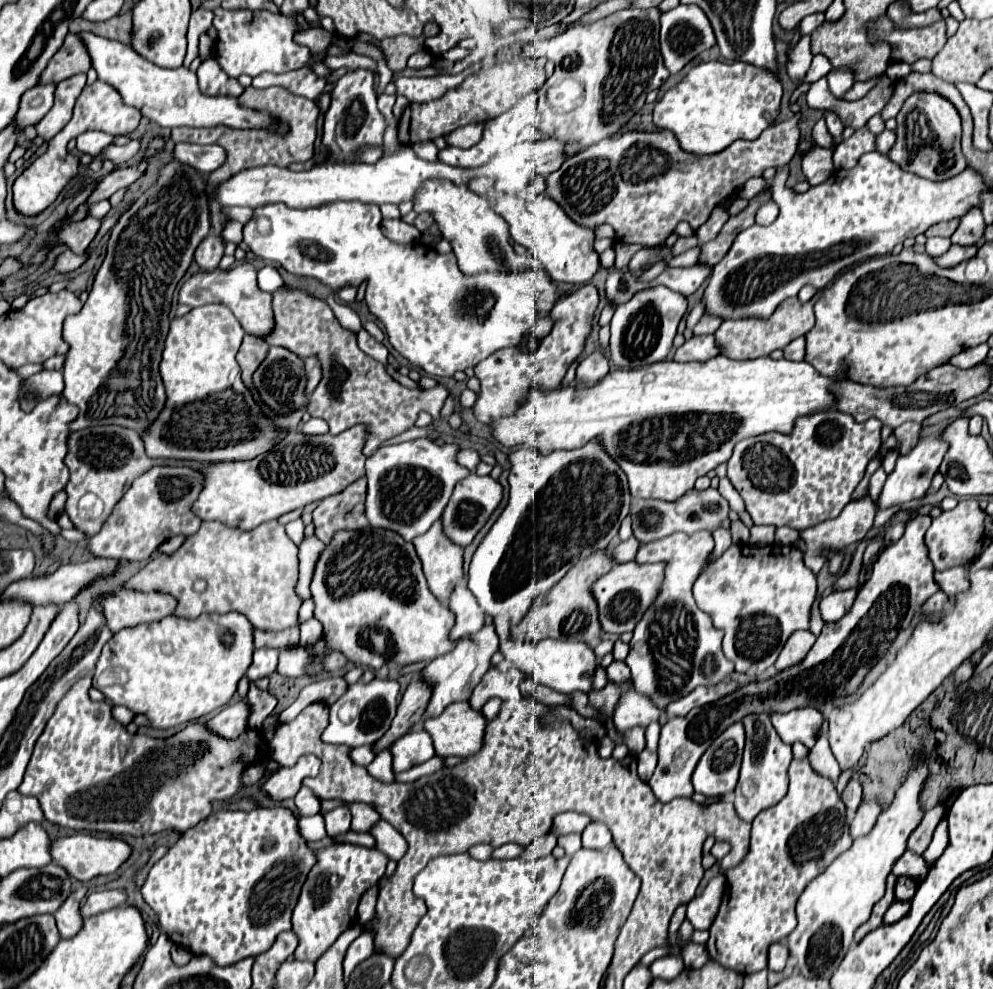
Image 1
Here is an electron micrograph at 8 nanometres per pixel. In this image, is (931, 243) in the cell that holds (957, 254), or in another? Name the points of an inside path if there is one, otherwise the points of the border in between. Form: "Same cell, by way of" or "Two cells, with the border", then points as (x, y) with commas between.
Two cells, with the border (933, 257), (944, 255), (952, 244)

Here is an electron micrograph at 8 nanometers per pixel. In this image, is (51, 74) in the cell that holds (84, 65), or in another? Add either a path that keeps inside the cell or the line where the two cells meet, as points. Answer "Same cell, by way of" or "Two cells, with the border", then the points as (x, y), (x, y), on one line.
Same cell, by way of (65, 61)

